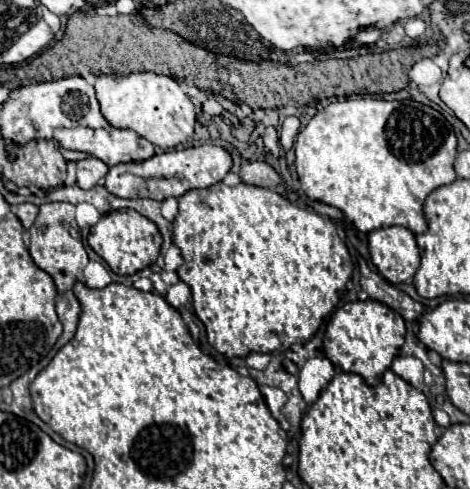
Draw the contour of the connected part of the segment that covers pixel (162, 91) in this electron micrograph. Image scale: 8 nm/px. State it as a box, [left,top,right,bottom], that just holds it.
[95,73,195,149]

